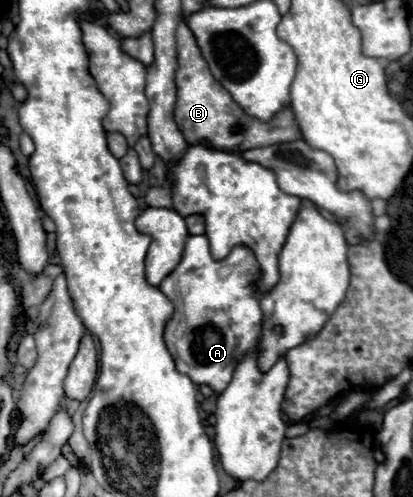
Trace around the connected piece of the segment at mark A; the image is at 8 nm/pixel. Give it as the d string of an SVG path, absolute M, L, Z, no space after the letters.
M190 235L180 265L160 283L160 291L174 303L174 313L164 329L166 347L176 361L176 369L196 385L206 383L222 393L236 365L258 343L262 313L256 281L260 275L252 249L238 245L226 259L218 261L210 253L206 235Z

